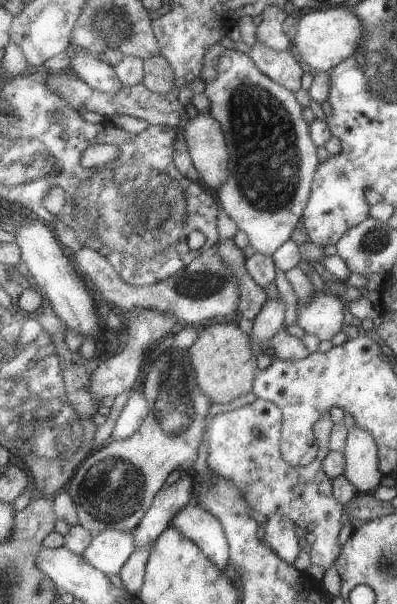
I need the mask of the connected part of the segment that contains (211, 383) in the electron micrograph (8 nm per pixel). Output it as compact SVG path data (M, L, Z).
M220 322L205 326L195 344L188 349L196 382L211 404L229 403L252 391L253 380L259 369L251 342L249 334L239 329L237 324Z

